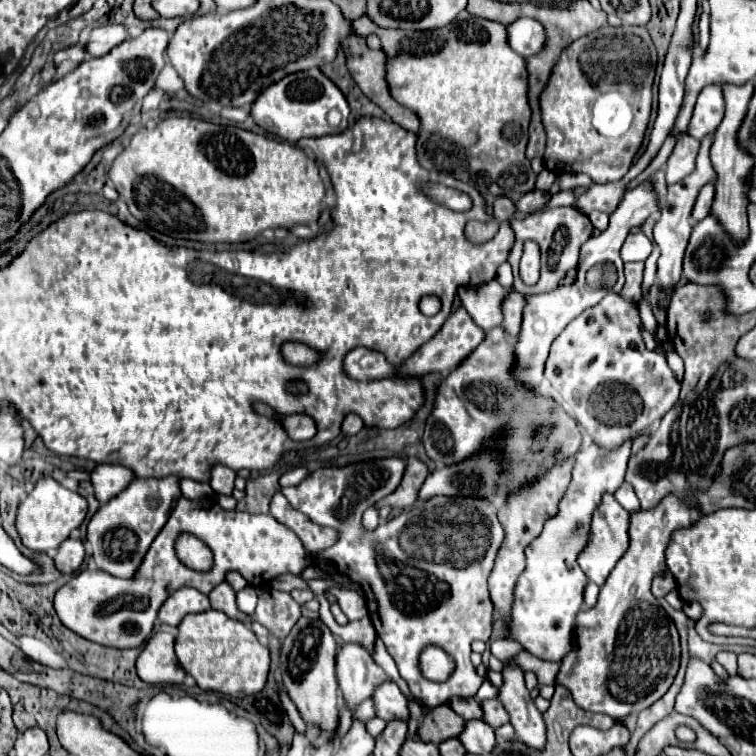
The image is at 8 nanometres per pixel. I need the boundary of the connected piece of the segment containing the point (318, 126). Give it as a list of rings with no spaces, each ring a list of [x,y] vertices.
[[[313,67],[307,71],[291,73],[277,85],[267,87],[253,103],[251,117],[261,129],[285,141],[299,141],[303,137],[323,137],[345,131],[349,125],[349,103],[337,85],[329,81],[317,67]]]

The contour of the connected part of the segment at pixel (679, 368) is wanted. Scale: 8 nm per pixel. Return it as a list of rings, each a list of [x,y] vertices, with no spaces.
[[[667,351],[666,360],[671,370],[675,373],[677,380],[682,383],[684,377],[684,363],[681,357],[675,351]]]

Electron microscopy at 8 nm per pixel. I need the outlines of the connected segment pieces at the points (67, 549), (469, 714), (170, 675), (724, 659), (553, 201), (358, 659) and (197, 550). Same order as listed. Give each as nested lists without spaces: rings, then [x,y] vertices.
[[[79,539],[63,541],[63,545],[57,549],[57,555],[53,561],[55,561],[55,567],[59,573],[63,573],[63,575],[75,573],[83,563],[83,543]]]
[[[453,697],[449,701],[451,709],[455,713],[459,713],[465,721],[469,719],[481,719],[483,717],[483,711],[481,711],[481,705],[475,701],[475,699],[461,699],[461,697]]]
[[[157,631],[149,637],[137,657],[137,673],[147,683],[183,683],[185,671],[173,651],[175,637]]]
[[[721,651],[721,653],[717,653],[717,661],[719,661],[729,673],[737,673],[737,655],[735,655],[735,653]]]
[[[573,189],[562,191],[555,195],[552,195],[550,201],[545,205],[544,208],[539,209],[538,212],[544,212],[549,209],[560,206],[573,206],[575,202],[576,202],[576,198],[574,196]]]
[[[343,643],[337,653],[337,679],[347,707],[353,709],[363,699],[371,699],[373,689],[389,677],[375,665],[363,645]]]
[[[181,535],[177,539],[177,553],[179,553],[179,559],[191,567],[191,569],[209,569],[211,567],[211,551],[205,543],[201,543],[197,537],[193,535]]]

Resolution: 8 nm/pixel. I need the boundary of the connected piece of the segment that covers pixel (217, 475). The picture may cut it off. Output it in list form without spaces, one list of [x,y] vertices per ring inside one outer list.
[[[215,465],[211,469],[211,477],[209,477],[209,485],[213,487],[215,493],[219,495],[231,495],[235,488],[236,476],[235,471],[225,465]]]

